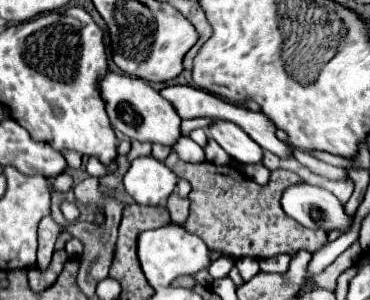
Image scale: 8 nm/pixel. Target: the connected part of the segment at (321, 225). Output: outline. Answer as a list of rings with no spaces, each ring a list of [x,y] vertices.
[[[314,185],[288,187],[282,195],[282,209],[308,229],[334,231],[340,227],[342,233],[348,233],[354,225],[354,219],[344,215],[344,205],[330,191]]]

